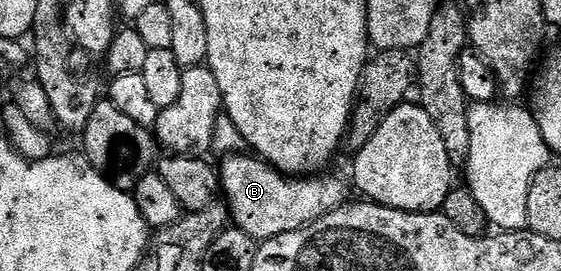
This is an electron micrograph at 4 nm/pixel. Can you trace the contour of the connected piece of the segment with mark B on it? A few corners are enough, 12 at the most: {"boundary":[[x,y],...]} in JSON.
{"boundary":[[252,153],[218,167],[231,222],[257,241],[346,202],[344,183],[288,178]]}

